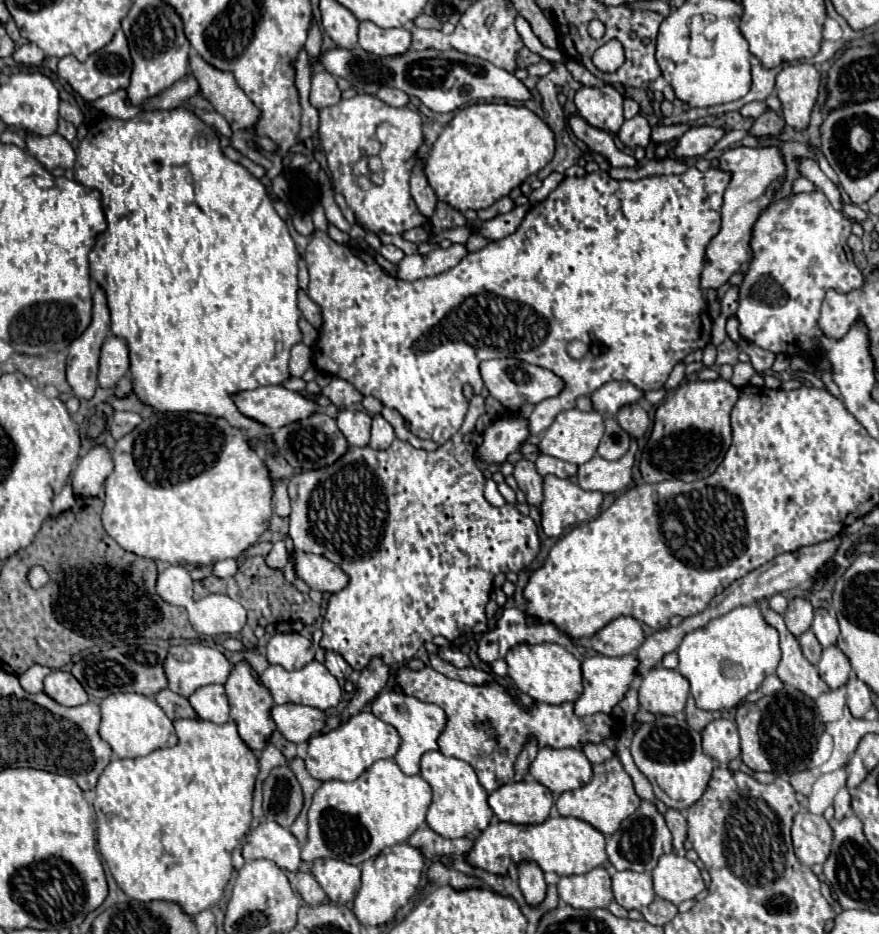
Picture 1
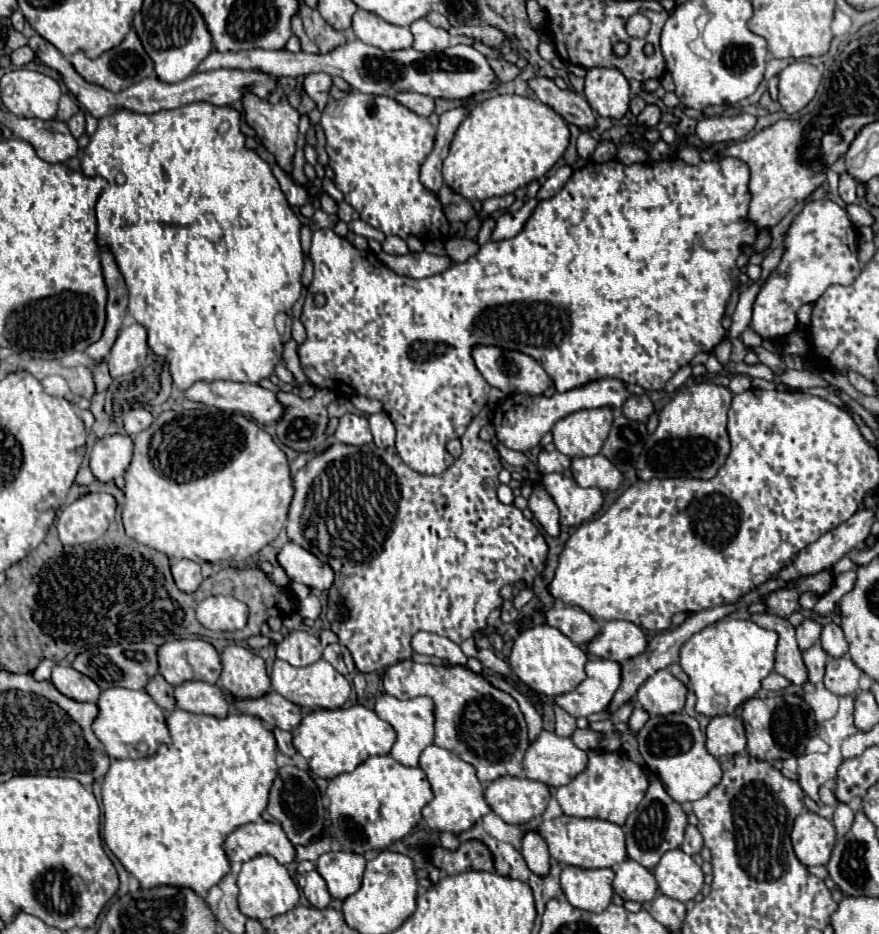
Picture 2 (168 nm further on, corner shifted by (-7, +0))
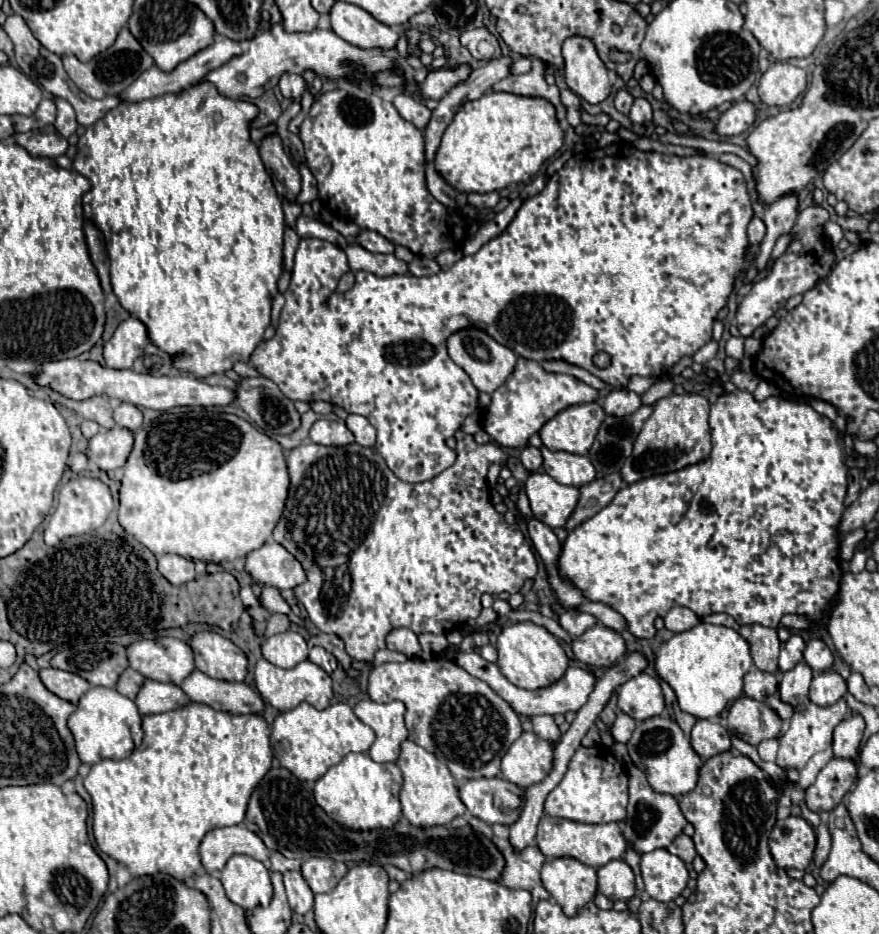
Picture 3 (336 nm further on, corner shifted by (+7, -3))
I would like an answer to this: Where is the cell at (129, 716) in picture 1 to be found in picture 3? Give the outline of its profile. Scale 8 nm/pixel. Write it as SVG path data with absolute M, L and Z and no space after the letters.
M95 686L85 692L85 696L77 704L77 710L69 716L67 726L75 738L79 760L85 764L97 764L105 758L121 760L133 748L139 748L143 740L141 714L135 702L121 696L117 690L103 686Z

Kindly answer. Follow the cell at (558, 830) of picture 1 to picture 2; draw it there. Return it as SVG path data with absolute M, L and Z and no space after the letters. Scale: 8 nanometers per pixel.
M551 789L551 799L547 810L542 815L542 821L533 827L531 831L539 833L547 847L549 855L565 865L581 867L581 869L601 869L601 867L613 867L617 863L623 863L627 859L625 851L625 837L619 825L603 821L603 819L579 819L565 815L555 799L555 789Z

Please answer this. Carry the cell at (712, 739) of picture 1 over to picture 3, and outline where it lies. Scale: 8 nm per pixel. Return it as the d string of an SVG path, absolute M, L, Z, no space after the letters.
M697 720L691 730L691 746L701 758L711 758L731 748L729 732L715 720Z

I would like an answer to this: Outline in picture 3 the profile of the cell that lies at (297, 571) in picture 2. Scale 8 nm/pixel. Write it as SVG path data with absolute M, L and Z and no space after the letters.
M269 540L259 550L247 554L245 570L253 576L255 582L279 590L295 588L305 582L301 564L275 540Z

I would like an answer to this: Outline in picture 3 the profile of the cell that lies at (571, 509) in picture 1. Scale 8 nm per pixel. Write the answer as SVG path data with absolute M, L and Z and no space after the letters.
M531 472L525 480L525 492L533 516L549 528L565 526L579 500L579 490L575 486L563 486L545 472Z

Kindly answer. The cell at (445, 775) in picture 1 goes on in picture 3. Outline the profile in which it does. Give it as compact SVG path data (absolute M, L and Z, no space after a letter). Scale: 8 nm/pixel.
M405 740L401 744L401 754L395 760L403 774L403 786L399 790L399 800L403 808L403 816L417 826L437 826L449 824L453 818L465 814L465 804L461 804L457 796L457 782L453 780L449 768L439 762L431 752L421 748L419 744Z

